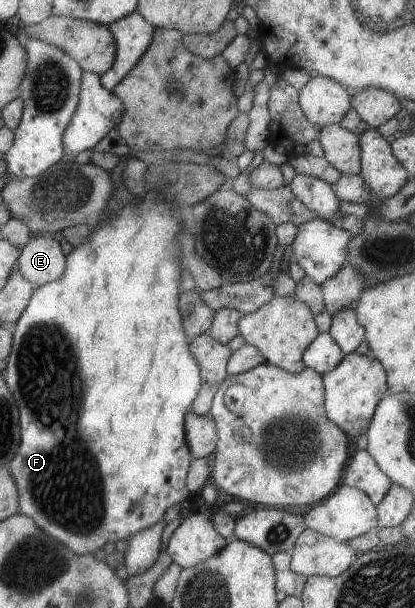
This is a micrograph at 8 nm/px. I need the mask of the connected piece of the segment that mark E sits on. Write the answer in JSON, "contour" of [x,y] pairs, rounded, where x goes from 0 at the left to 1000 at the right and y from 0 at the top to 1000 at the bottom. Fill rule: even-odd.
{"contour":[[[123,383],[77,388],[46,413],[41,426],[48,452],[80,467],[82,475],[140,459],[157,441],[157,421]]]}

